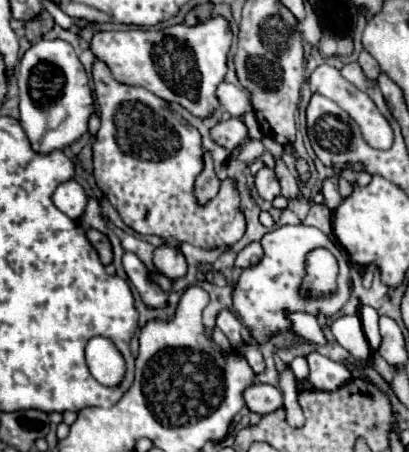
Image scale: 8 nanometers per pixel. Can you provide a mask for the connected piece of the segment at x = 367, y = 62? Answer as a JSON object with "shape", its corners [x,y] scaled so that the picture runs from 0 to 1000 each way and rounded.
{"shape":[[[885,111],[875,119],[875,142],[880,142],[880,150],[885,150],[885,159],[895,164],[900,177],[919,177],[929,168],[929,146],[919,142],[919,133],[895,111]]]}

